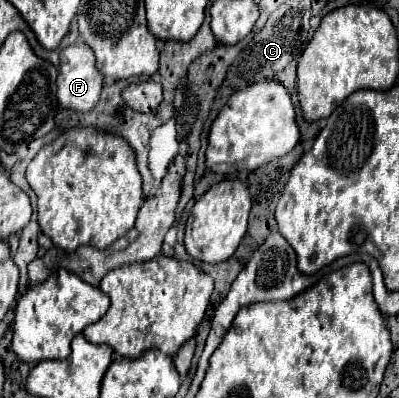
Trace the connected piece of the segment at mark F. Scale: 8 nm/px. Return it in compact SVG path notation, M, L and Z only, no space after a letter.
M75 43L61 49L61 65L57 77L59 105L73 111L89 111L99 101L101 73L97 73L93 55L85 43Z

